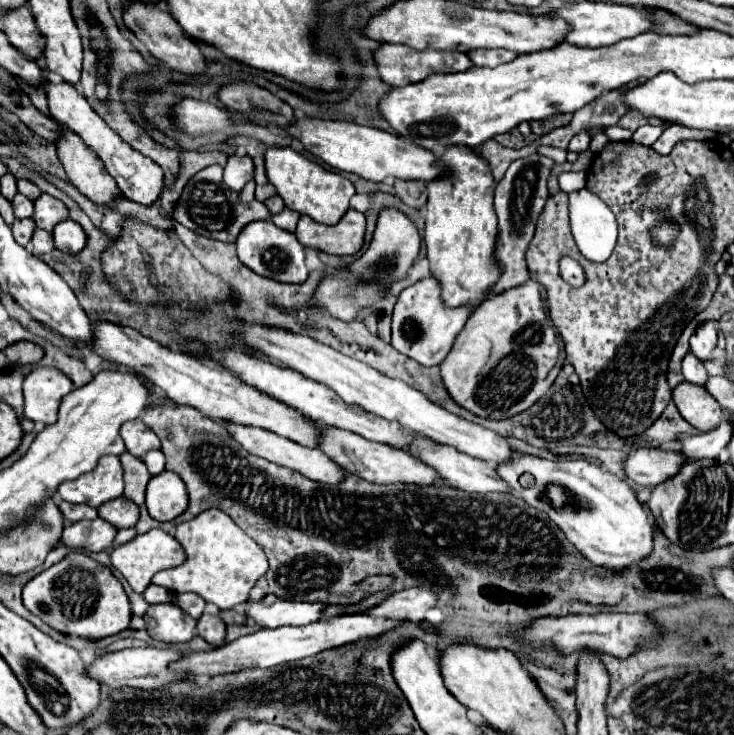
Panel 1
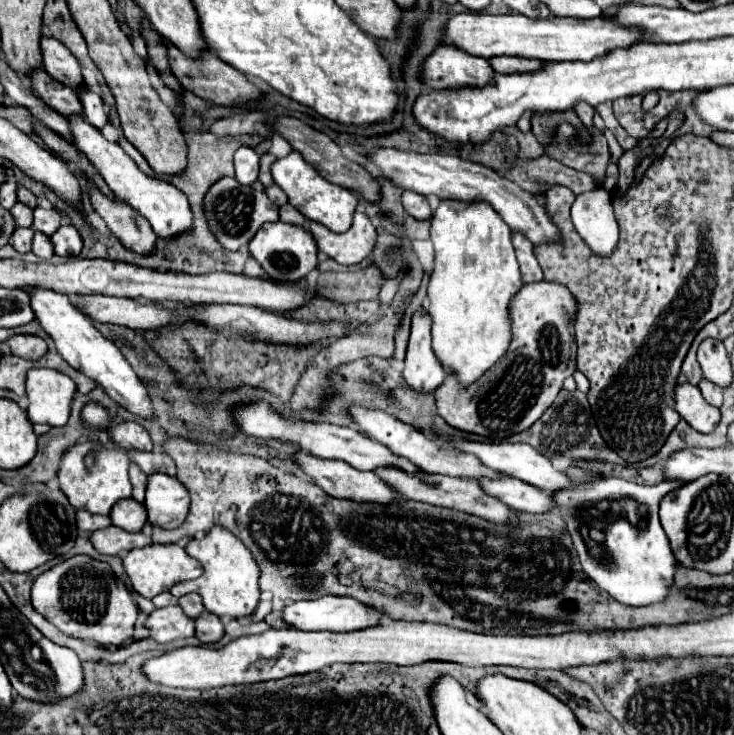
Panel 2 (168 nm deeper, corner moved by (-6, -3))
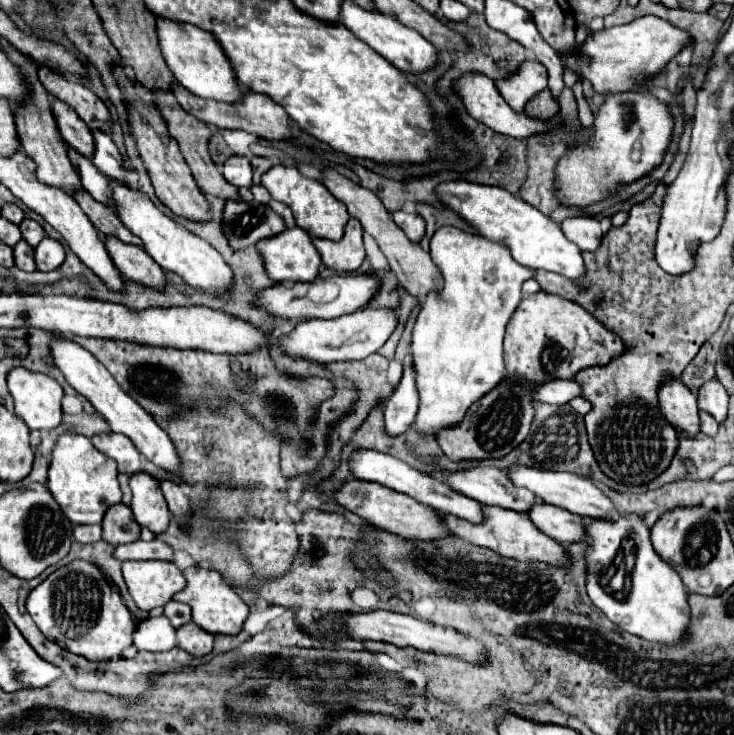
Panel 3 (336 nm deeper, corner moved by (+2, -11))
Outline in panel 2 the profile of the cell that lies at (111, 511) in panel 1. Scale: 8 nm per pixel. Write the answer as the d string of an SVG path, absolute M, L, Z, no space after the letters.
M120 499L110 511L112 525L128 531L138 533L146 523L146 507L134 499Z

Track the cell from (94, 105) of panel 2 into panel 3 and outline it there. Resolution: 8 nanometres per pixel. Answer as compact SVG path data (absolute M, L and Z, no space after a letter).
M94 131L94 139L96 139L96 153L92 157L92 163L112 181L128 185L126 177L128 167L124 165L122 155L118 153L118 147L110 139L110 135L106 135L104 131Z

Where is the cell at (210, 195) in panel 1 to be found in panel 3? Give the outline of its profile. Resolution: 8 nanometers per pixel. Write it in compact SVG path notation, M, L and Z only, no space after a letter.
M228 201L224 207L224 235L234 249L256 245L262 239L280 235L284 229L282 217L264 203Z

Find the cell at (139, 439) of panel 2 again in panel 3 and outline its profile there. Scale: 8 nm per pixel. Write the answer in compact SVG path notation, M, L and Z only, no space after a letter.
M100 433L92 437L92 443L100 453L112 457L118 463L120 473L132 475L140 471L140 453L128 437L120 433Z

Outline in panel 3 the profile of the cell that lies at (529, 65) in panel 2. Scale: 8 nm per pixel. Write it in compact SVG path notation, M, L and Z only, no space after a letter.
M532 59L522 63L520 69L510 79L498 81L496 87L514 111L524 111L524 105L542 89L546 89L546 83L548 83L546 67L540 61Z

